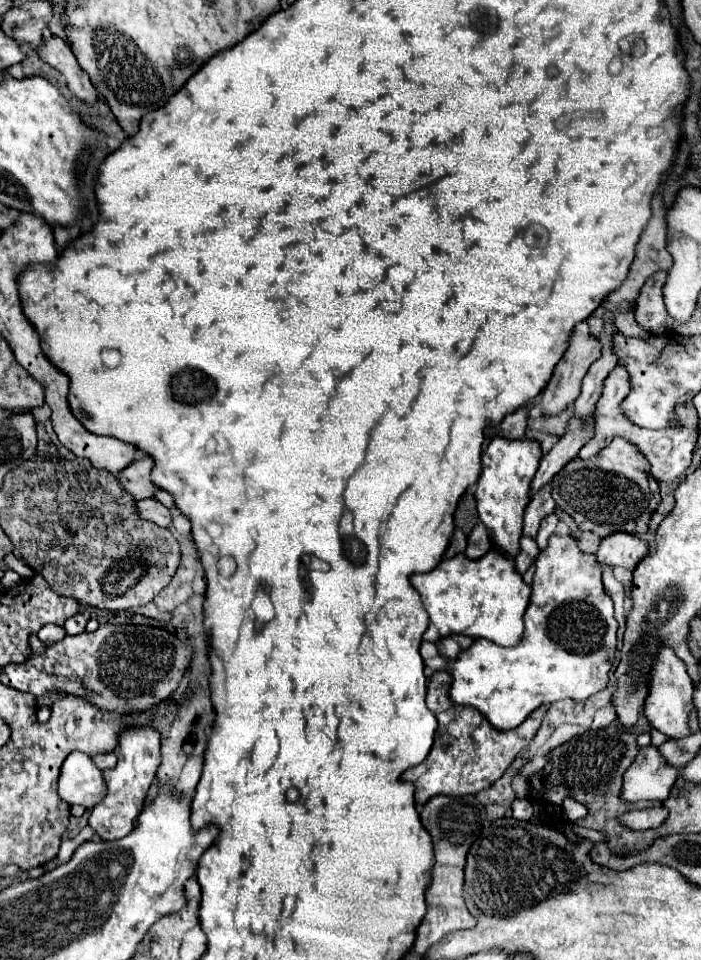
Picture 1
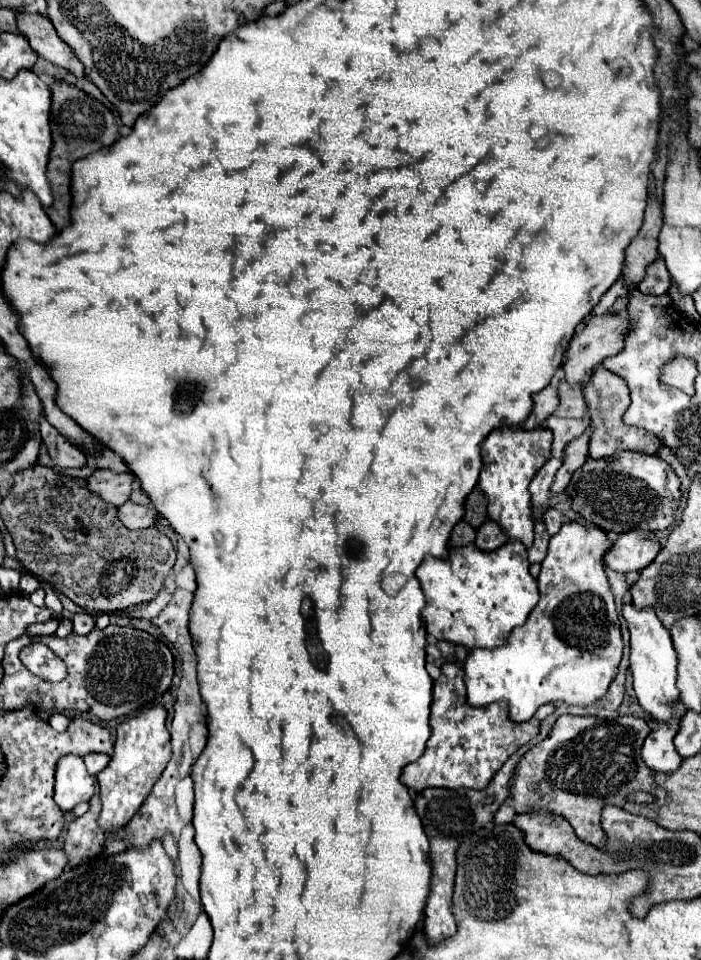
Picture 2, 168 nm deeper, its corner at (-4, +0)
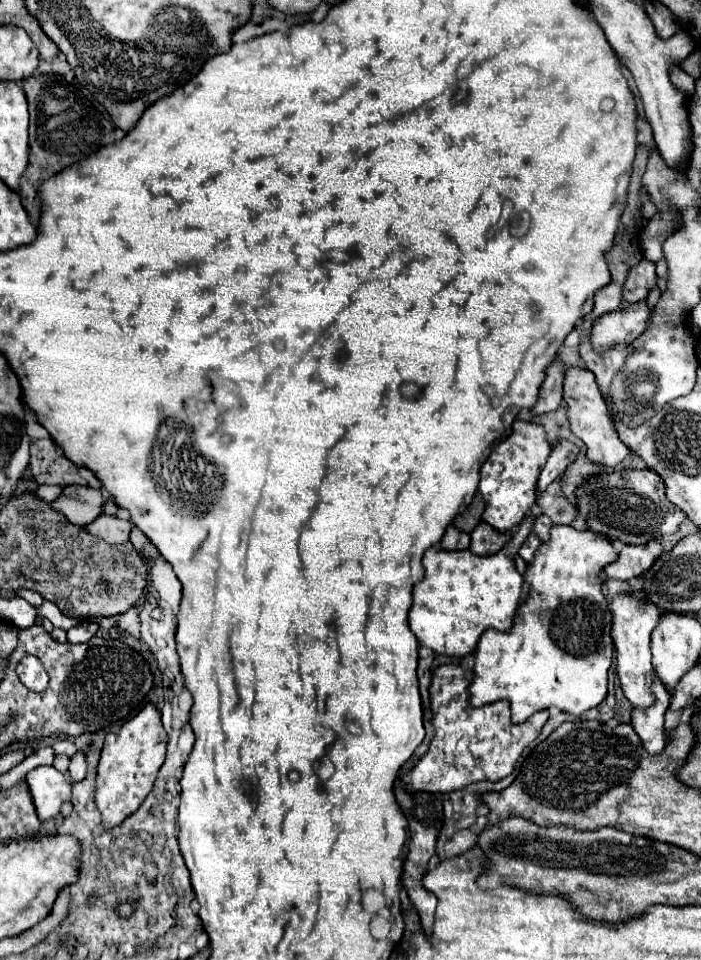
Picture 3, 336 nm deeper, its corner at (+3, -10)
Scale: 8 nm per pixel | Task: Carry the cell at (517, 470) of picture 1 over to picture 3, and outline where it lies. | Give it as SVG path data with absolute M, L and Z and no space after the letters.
M517 420L513 424L513 434L507 440L503 440L501 444L497 444L481 466L481 480L479 480L481 494L475 494L469 508L453 520L453 526L471 534L475 530L475 526L481 522L481 514L483 514L483 520L489 522L491 526L495 526L499 532L509 532L515 526L519 526L521 520L527 516L529 508L535 504L537 478L539 478L549 454L551 454L551 446L547 442L545 428L539 424L533 424L533 422Z

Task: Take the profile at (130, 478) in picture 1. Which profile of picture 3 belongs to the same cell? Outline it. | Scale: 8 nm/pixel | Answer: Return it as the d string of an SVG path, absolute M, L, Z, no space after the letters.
M67 486L61 492L61 498L57 498L51 506L55 510L63 512L69 522L75 522L77 526L87 526L93 522L99 514L103 514L105 498L101 490L89 488L89 486Z

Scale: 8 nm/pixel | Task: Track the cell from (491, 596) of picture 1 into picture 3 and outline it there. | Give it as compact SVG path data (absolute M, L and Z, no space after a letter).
M534 518L523 520L517 536L493 556L477 556L471 550L447 552L437 546L423 554L425 578L413 586L413 606L409 610L409 628L417 636L419 646L463 658L475 652L477 640L487 628L507 632L513 626L523 586L523 576L515 568L515 556L521 548L519 542L530 534L533 525Z

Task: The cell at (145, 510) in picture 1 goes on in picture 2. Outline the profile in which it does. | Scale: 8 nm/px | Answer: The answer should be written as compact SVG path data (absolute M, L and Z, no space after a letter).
M130 500L118 508L118 520L130 530L140 530L140 528L154 526L156 516L158 514L152 506L140 506L140 504L134 504Z

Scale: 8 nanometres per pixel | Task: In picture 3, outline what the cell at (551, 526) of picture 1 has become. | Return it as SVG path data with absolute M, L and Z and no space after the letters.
M541 514L537 520L535 520L535 534L541 538L541 542L547 542L547 538L549 538L549 530L551 530L551 520L545 516L545 514Z

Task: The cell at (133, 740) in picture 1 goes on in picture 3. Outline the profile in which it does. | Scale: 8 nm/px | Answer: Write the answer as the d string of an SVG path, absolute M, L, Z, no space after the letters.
M147 704L135 718L113 728L101 750L101 760L97 768L97 790L95 804L103 816L103 828L119 826L127 816L131 816L145 796L151 792L159 768L165 760L167 734L161 724L161 714L153 704Z

